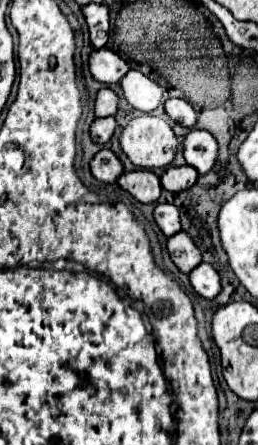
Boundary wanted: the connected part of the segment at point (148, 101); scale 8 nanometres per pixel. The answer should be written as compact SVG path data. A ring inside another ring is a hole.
M130 69L124 79L120 81L128 103L144 113L154 111L164 101L164 89L160 83L138 69Z

